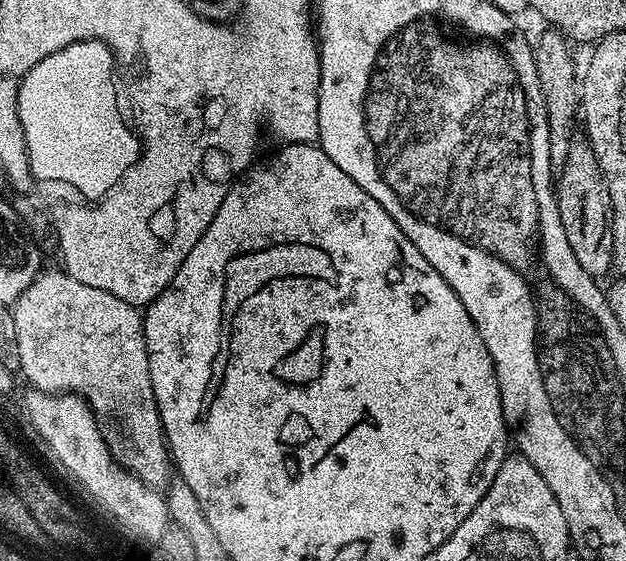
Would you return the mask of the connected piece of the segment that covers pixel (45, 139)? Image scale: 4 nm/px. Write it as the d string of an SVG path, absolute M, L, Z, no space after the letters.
M93 38L76 42L35 64L23 76L17 93L17 115L25 137L25 154L34 179L62 182L82 194L82 199L99 200L125 175L141 157L141 139L137 131L125 121L117 106L115 59L107 44Z

